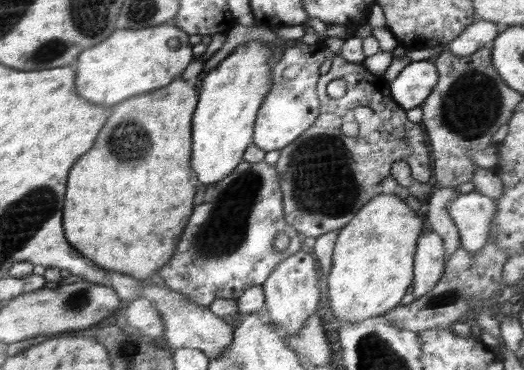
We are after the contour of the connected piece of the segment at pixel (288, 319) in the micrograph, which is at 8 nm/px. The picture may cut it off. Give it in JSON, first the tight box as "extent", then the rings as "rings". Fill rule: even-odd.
{"extent":[262,250,320,333],"rings":[[[298,250],[289,258],[282,260],[282,263],[270,272],[270,276],[262,284],[264,304],[270,320],[276,325],[282,325],[282,333],[296,333],[304,321],[310,315],[316,314],[320,301],[319,277],[314,264],[314,257],[309,250]]]}

